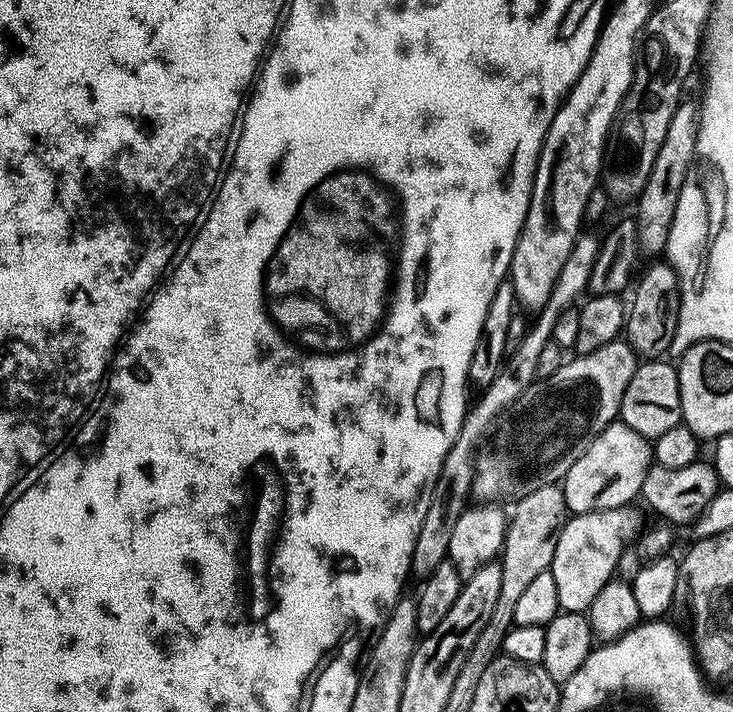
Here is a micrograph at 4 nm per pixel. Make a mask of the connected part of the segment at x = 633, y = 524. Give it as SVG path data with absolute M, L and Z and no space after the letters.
M625 506L601 512L581 512L561 527L550 571L554 586L558 586L558 602L563 611L587 613L602 586L617 575L619 558L629 547L628 540L635 541L641 531L640 516L633 508Z

